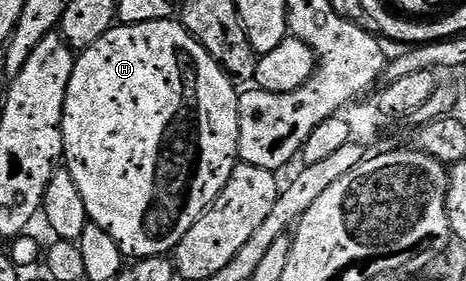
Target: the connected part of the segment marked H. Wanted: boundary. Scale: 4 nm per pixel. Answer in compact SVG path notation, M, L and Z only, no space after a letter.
M177 19L160 22L144 22L143 24L122 24L105 32L96 43L81 49L75 59L72 78L68 82L68 94L64 102L62 115L62 154L64 168L72 174L72 182L76 182L76 190L80 190L80 198L84 198L86 215L96 226L108 230L112 238L120 246L123 257L145 258L147 256L165 257L173 253L175 246L192 230L192 226L210 209L210 203L224 190L228 178L232 174L238 158L238 98L240 95L235 81L227 76L200 46L200 42L187 28L182 27Z

